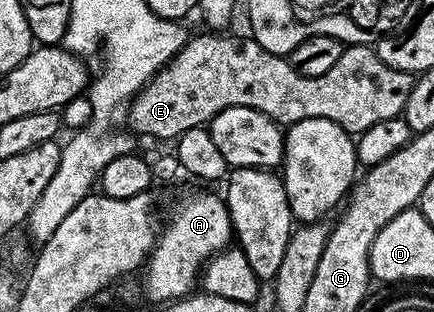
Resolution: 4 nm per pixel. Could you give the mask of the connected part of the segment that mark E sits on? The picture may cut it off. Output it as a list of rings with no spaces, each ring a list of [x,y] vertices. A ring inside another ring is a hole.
[[[211,30],[204,31],[204,33],[204,36],[192,35],[187,39],[183,49],[178,52],[176,56],[171,59],[171,61],[167,63],[141,91],[139,91],[134,100],[131,101],[125,112],[125,120],[127,116],[128,122],[131,123],[131,125],[129,125],[130,131],[134,133],[136,137],[152,136],[155,140],[168,140],[168,142],[174,142],[179,139],[181,134],[185,134],[185,130],[193,130],[194,128],[202,128],[210,125],[213,117],[217,114],[221,114],[221,110],[232,108],[233,106],[249,106],[253,110],[265,114],[270,120],[275,121],[275,123],[280,126],[290,126],[297,122],[301,122],[305,118],[325,118],[329,122],[337,122],[337,126],[341,126],[347,132],[358,134],[365,130],[369,130],[369,126],[377,126],[377,122],[385,122],[394,116],[402,117],[403,111],[405,110],[405,102],[409,102],[409,92],[413,90],[413,86],[415,85],[415,76],[412,75],[412,73],[402,72],[393,66],[389,66],[385,62],[381,62],[381,58],[375,52],[374,47],[366,44],[352,44],[344,47],[341,58],[337,58],[337,63],[325,74],[321,74],[320,76],[303,76],[291,65],[290,59],[282,56],[274,56],[269,50],[262,48],[262,46],[260,46],[260,44],[258,44],[258,42],[250,35],[223,36],[227,34],[216,34]]]

